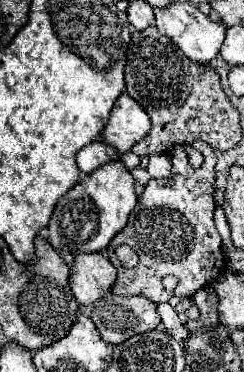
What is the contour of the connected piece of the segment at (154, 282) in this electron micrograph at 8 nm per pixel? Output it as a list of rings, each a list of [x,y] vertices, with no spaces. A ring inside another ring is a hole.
[[[194,142],[190,144],[194,150],[202,154],[202,164],[198,168],[192,168],[188,154],[178,148],[172,150],[168,156],[172,160],[172,178],[166,182],[162,180],[150,180],[144,186],[144,192],[138,198],[136,210],[130,214],[130,222],[126,228],[114,236],[114,242],[108,246],[108,258],[118,270],[118,280],[114,286],[114,294],[126,296],[126,294],[146,294],[156,303],[168,302],[174,296],[186,298],[194,296],[196,290],[212,284],[226,268],[224,256],[222,256],[222,238],[214,226],[214,192],[216,192],[216,156],[206,142]],[[202,180],[214,180],[214,190],[206,186]],[[120,244],[132,246],[138,256],[140,264],[132,270],[126,270],[120,260],[116,260],[116,248]],[[166,274],[174,274],[180,284],[174,292],[166,292],[162,286],[162,278]]]

